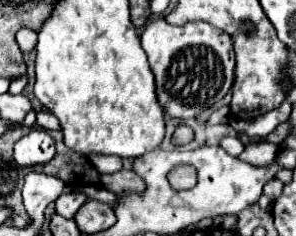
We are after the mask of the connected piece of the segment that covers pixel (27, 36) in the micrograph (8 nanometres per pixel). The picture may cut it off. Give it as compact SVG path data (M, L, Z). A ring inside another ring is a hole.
M23 27L23 29L17 33L17 43L19 43L19 49L21 49L23 55L25 55L25 53L31 53L31 51L35 49L35 45L37 45L37 33Z

